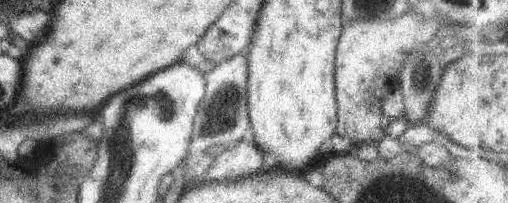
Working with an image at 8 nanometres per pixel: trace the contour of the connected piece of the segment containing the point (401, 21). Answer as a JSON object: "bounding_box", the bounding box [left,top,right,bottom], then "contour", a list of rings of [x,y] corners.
{"bounding_box":[334,17,431,146],"contour":[[[411,17],[356,19],[340,29],[334,51],[335,134],[347,137],[353,146],[381,139],[384,131],[379,128],[380,101],[393,89],[404,54],[417,47],[417,43],[429,41],[431,35],[431,23],[417,23]]]}

